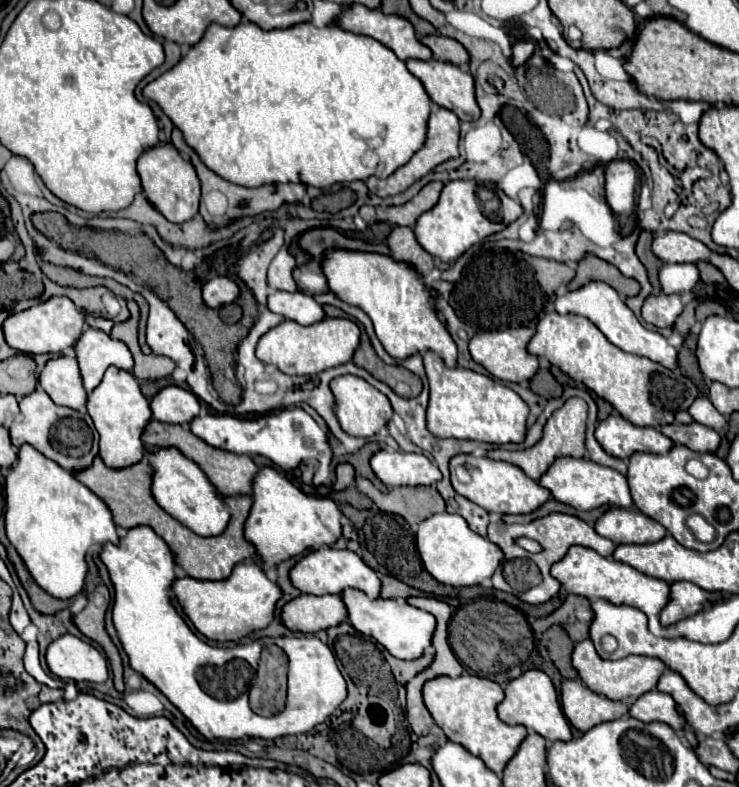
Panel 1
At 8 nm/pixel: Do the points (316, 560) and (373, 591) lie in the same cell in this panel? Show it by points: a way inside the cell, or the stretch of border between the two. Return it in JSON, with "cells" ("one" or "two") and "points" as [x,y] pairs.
{"cells":"one","points":[[318,563],[339,578]]}

